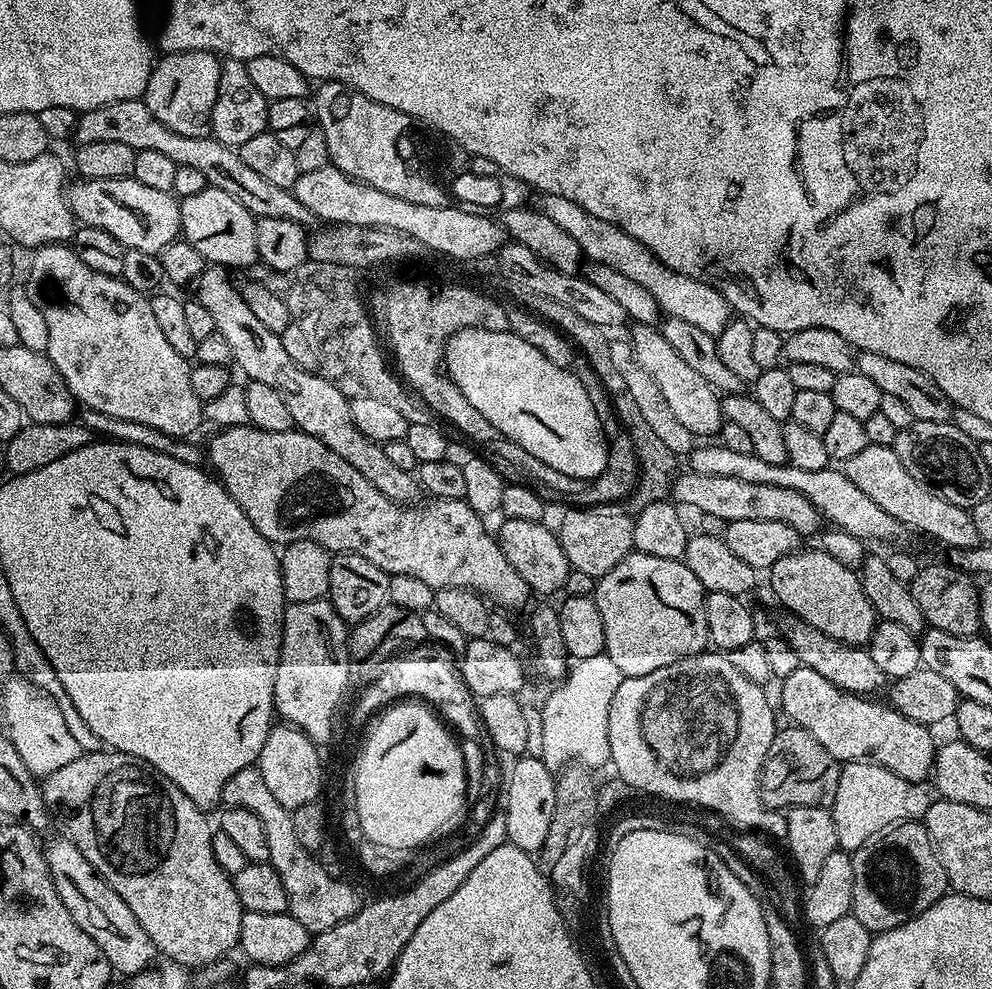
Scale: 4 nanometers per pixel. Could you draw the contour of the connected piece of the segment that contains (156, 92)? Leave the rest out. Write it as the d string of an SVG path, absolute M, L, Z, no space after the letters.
M169 52L152 65L152 73L143 94L143 102L174 134L202 138L212 130L212 111L220 86L221 57L215 52Z

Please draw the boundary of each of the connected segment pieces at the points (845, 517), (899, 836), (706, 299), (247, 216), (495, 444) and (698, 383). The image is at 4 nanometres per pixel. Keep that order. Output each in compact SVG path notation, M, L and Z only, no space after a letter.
M708 442L705 448L693 447L690 453L691 471L698 474L718 474L718 478L742 478L742 482L758 482L758 486L784 486L786 490L798 490L798 494L806 494L810 502L819 510L830 524L841 528L846 534L854 534L854 538L865 542L877 540L888 546L904 546L910 537L910 530L898 518L886 514L882 506L866 498L854 482L843 470L836 466L829 466L822 470L798 470L798 466L790 463L771 464L762 462L753 452L737 454L735 450L726 450L719 442Z
M908 820L905 824L896 824L887 832L865 844L863 848L852 853L854 862L854 898L852 899L851 915L866 926L873 934L886 930L894 930L910 918L922 914L922 910L930 910L949 891L948 875L942 866L940 856L932 844L930 834L919 820Z
M544 194L539 199L540 211L544 212L546 218L550 218L550 222L566 230L566 234L570 234L574 242L578 242L581 257L585 261L602 262L602 266L611 266L613 270L626 274L626 278L639 282L653 295L664 316L682 318L682 322L691 322L693 326L698 326L698 330L706 330L706 334L715 337L733 319L732 307L728 305L726 298L722 298L722 294L718 294L718 290L714 290L714 286L706 286L706 282L698 282L698 278L690 278L690 274L678 274L678 270L670 270L670 266L663 264L653 252L630 238L626 230L602 218L594 218L594 214L570 202L570 198Z
M207 187L198 190L198 194L190 194L180 200L180 231L183 239L212 266L244 270L257 263L256 222L257 217L246 210L238 198L230 198L226 190Z
M494 438L485 445L484 451L486 451L484 458L487 462L496 463L506 470L508 468L512 473L518 475L515 477L519 479L530 481L539 487L545 486L545 488L542 487L545 495L550 496L552 494L556 499L564 500L566 504L575 507L619 503L625 499L624 496L633 488L634 484L637 485L639 479L636 449L631 446L625 446L625 448L611 447L606 470L590 481L570 478L569 475L559 473L558 470L546 466L544 462L527 453L526 450L522 449L522 446L518 446L513 440Z
M632 324L630 330L632 330L630 343L638 358L638 366L644 367L650 373L650 378L654 378L658 390L662 390L666 402L670 405L670 411L678 417L678 422L682 422L682 426L686 426L686 430L690 430L693 437L715 437L726 422L720 405L721 393L712 388L710 382L706 382L706 378L701 378L670 347L670 342L666 342L666 338L662 338L662 334L655 327L647 324Z

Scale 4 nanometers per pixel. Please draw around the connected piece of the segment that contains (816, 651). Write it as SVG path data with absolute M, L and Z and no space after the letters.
M788 614L783 618L785 620L782 639L792 647L794 654L798 654L803 667L818 670L818 674L822 674L822 678L826 678L826 682L834 682L834 686L865 698L876 694L883 684L889 683L890 678L886 674L882 674L882 670L876 665L874 658L870 658L867 647L838 642L834 638L822 634L822 630L814 630L814 626L802 622L797 616Z

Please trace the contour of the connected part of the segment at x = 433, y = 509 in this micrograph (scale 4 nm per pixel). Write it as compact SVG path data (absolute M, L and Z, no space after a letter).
M243 424L237 428L226 428L215 433L209 444L206 444L206 460L211 471L221 484L246 510L246 518L254 522L258 534L266 538L273 546L293 544L299 540L318 542L318 546L327 548L333 554L353 552L362 558L370 558L389 576L410 574L422 578L426 586L437 588L471 588L487 598L497 609L513 610L527 602L533 590L506 562L506 554L500 548L497 537L488 533L482 517L462 500L432 500L421 508L397 504L386 498L346 458L338 458L330 446L318 442L318 438L308 436L299 430L290 432L271 432Z

